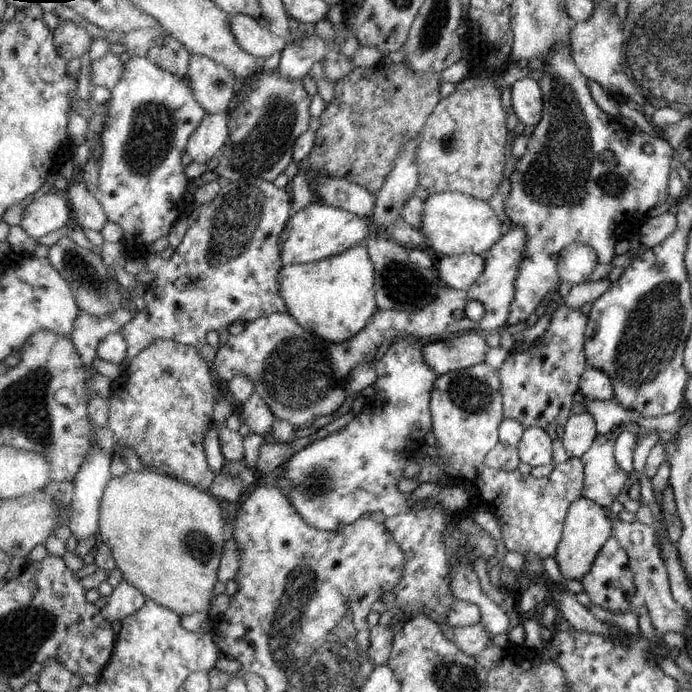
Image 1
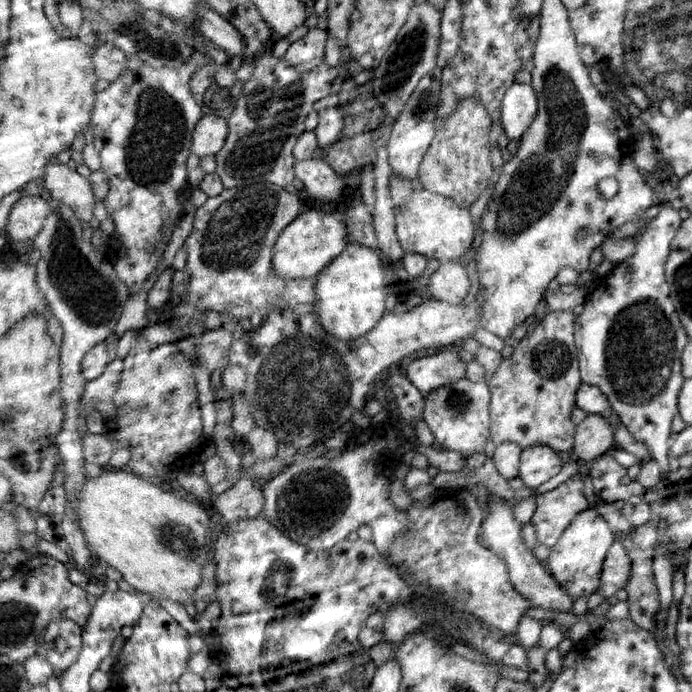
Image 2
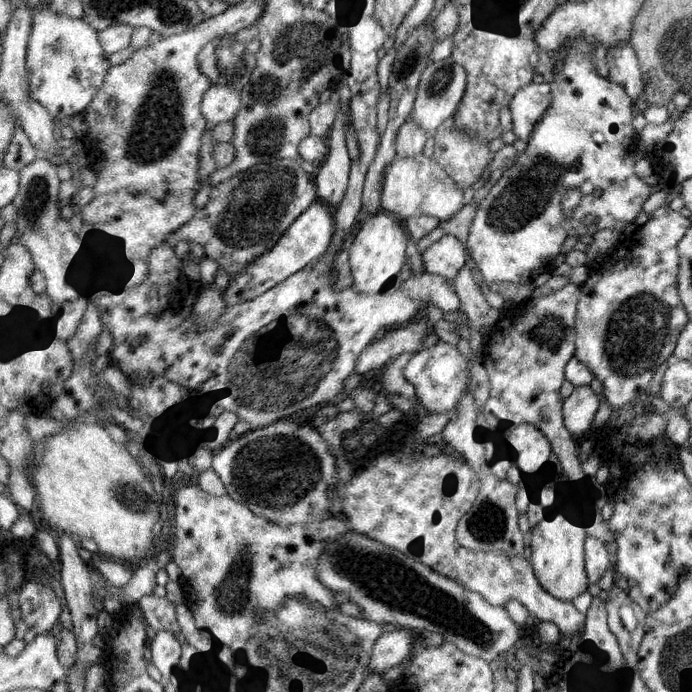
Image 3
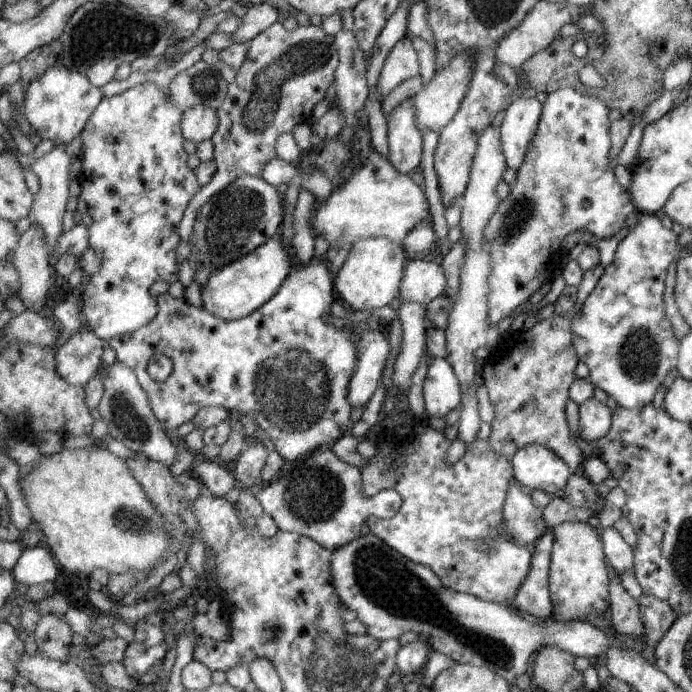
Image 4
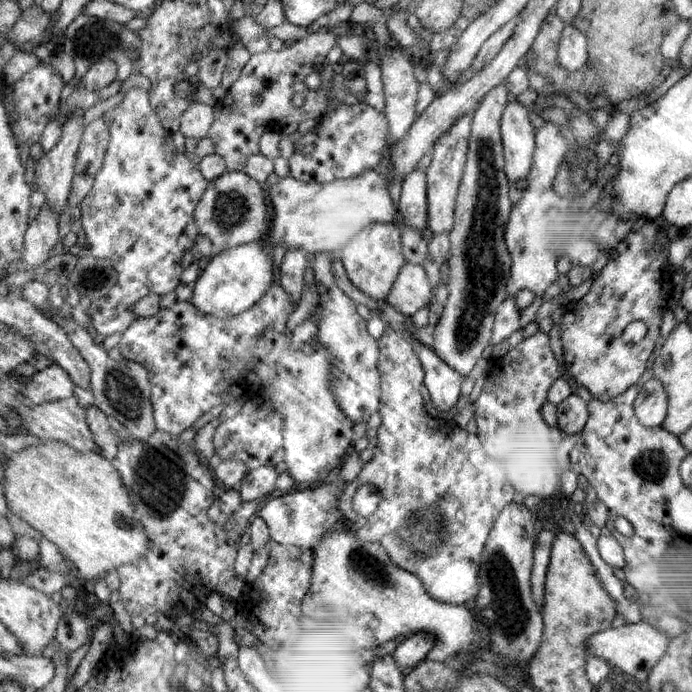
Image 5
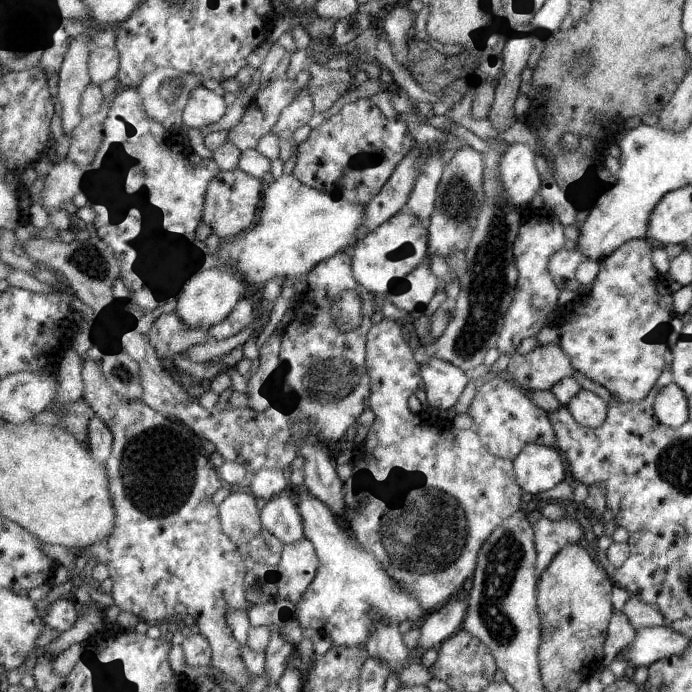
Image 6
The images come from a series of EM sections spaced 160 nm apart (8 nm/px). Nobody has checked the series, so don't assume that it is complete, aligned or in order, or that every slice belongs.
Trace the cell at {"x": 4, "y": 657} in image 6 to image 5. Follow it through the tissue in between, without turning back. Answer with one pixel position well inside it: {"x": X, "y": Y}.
{"x": 34, "y": 617}

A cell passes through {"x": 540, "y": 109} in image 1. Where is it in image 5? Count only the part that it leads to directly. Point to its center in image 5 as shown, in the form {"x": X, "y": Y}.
{"x": 518, "y": 132}

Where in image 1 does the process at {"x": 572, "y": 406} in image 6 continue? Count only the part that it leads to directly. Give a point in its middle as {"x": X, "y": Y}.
{"x": 579, "y": 433}

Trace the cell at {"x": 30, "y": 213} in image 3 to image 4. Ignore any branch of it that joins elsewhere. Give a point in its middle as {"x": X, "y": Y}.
{"x": 55, "y": 169}

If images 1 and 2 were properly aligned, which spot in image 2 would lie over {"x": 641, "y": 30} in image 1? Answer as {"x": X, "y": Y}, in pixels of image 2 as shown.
{"x": 646, "y": 22}

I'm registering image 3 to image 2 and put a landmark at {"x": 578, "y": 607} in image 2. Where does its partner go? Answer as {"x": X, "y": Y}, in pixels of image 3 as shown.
{"x": 558, "y": 603}

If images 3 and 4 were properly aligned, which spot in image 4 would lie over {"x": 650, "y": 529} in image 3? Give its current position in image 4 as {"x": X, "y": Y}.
{"x": 674, "y": 533}

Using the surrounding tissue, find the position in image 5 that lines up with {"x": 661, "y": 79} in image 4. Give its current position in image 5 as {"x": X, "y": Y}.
{"x": 652, "y": 64}

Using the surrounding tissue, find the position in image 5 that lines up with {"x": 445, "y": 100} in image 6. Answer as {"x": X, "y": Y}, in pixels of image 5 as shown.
{"x": 440, "y": 91}

